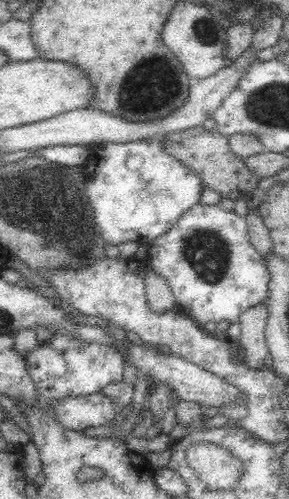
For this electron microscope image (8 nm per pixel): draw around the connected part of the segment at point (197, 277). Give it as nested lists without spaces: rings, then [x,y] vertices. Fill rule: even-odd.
[[[195,205],[185,211],[183,217],[167,233],[151,243],[151,259],[145,261],[151,271],[159,273],[167,281],[173,297],[177,299],[177,305],[183,311],[189,311],[189,317],[199,321],[201,327],[209,331],[223,321],[229,325],[239,323],[243,311],[267,301],[267,283],[271,281],[267,263],[249,241],[245,221],[247,217],[241,217],[235,211],[225,211],[217,205]]]

